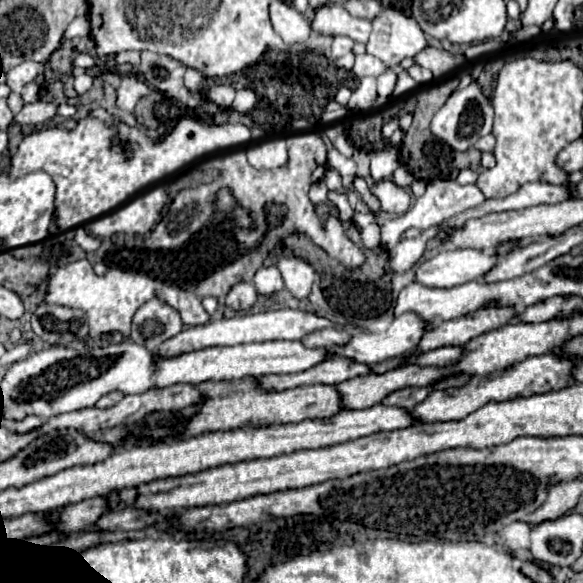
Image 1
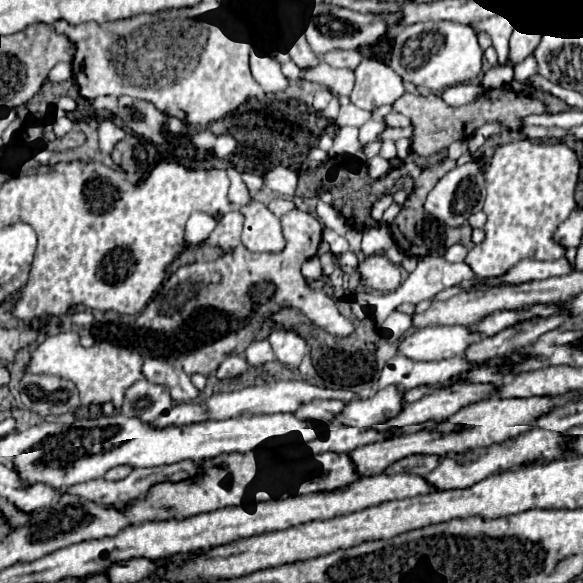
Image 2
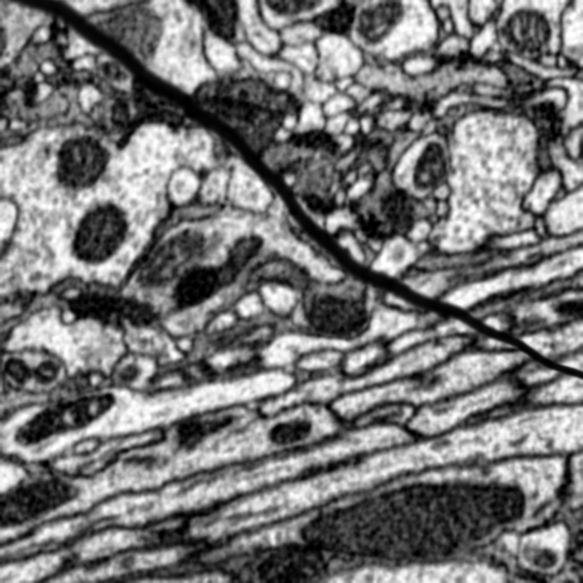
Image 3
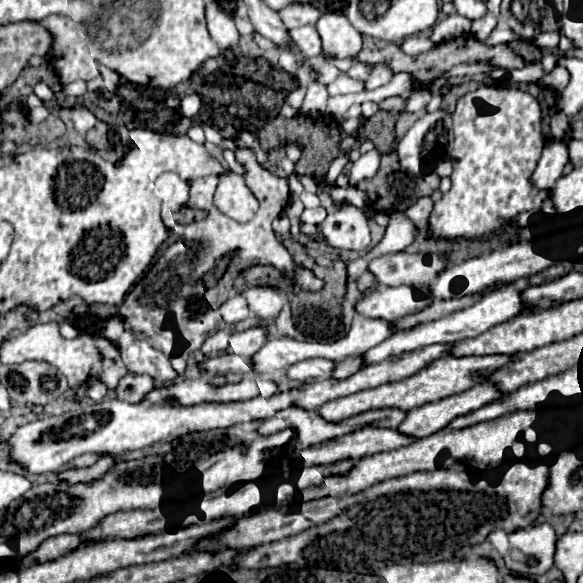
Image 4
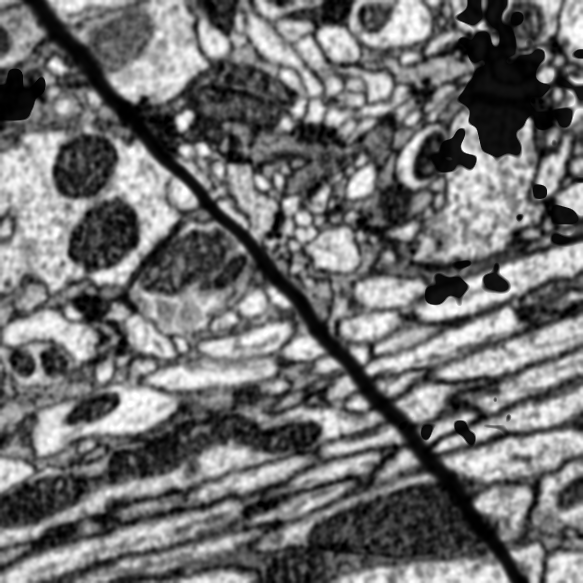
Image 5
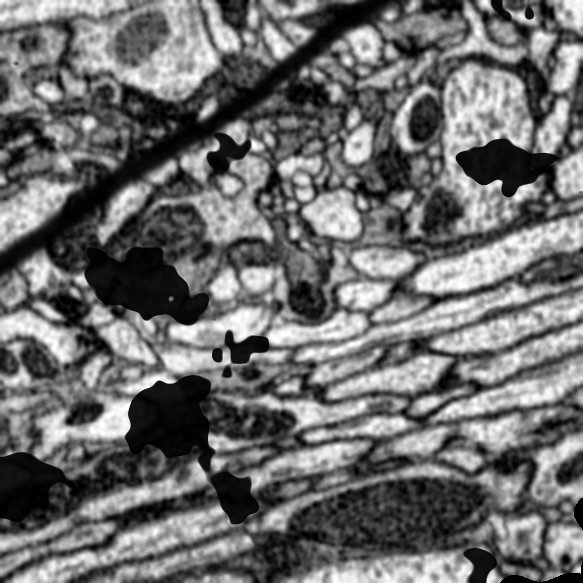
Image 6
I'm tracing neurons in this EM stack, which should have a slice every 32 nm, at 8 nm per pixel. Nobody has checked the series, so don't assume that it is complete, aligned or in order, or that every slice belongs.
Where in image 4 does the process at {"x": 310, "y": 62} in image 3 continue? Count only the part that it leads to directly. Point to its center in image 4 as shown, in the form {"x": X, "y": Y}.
{"x": 307, "y": 37}

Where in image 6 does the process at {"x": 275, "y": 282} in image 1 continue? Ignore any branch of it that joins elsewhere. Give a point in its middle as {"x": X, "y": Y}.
{"x": 226, "y": 285}

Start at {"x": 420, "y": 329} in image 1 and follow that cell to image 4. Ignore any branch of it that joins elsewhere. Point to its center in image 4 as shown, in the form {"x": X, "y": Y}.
{"x": 345, "y": 367}

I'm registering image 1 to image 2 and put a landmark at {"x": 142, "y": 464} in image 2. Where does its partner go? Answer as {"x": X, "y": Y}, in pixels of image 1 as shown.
{"x": 132, "y": 389}

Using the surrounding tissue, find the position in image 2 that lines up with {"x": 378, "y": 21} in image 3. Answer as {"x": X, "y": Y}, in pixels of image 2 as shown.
{"x": 418, "y": 50}

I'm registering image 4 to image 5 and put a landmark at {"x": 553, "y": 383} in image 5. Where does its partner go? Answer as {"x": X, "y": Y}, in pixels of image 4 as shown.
{"x": 561, "y": 364}

